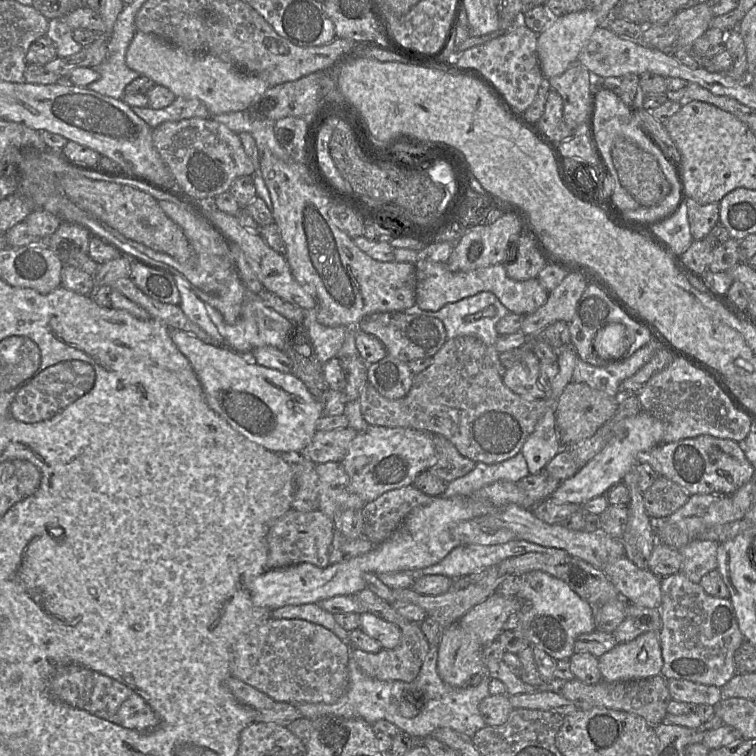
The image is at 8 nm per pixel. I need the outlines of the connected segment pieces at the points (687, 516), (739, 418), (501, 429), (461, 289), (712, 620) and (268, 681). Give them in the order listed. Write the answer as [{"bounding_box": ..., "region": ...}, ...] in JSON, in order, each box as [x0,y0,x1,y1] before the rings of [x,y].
[{"bounding_box":[669,494,744,538],"region":[[[694,494],[677,511],[669,516],[671,522],[697,538],[707,527],[725,524],[744,517],[744,512],[737,508],[731,495]]]},{"bounding_box":[638,357,753,443],"region":[[[678,357],[650,378],[638,399],[643,411],[665,425],[662,443],[700,435],[740,442],[746,439],[753,423],[753,418],[735,406],[711,377]]]},{"bounding_box":[359,336,547,464],"region":[[[475,336],[447,339],[432,358],[432,364],[413,377],[412,387],[403,398],[387,399],[365,383],[359,401],[367,424],[441,434],[474,462],[494,464],[519,453],[547,410],[546,398],[527,400],[510,390],[495,368],[487,346]]]},{"bounding_box":[416,260,548,315],"region":[[[418,260],[416,269],[416,306],[422,310],[437,311],[449,303],[473,296],[481,291],[495,294],[510,312],[527,315],[535,312],[548,299],[548,292],[538,278],[518,281],[510,278],[504,264],[496,264],[470,271],[454,272],[446,263]]]},{"bounding_box":[661,573,744,688],"region":[[[681,573],[663,577],[661,593],[661,675],[721,688],[736,674],[734,654],[744,642],[731,600],[709,595]]]},{"bounding_box":[231,619,350,704],"region":[[[268,619],[240,637],[233,649],[231,675],[275,702],[333,704],[348,689],[350,646],[322,625],[303,619]]]}]

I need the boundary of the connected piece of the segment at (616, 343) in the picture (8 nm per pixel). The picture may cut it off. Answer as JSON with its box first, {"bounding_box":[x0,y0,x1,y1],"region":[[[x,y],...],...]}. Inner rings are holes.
{"bounding_box":[593,323,629,361],"region":[[[609,323],[595,335],[593,348],[597,355],[607,361],[617,361],[629,348],[626,328],[621,323]]]}

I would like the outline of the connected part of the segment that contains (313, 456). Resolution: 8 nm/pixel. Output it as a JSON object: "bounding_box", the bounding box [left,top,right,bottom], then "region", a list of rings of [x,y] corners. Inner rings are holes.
{"bounding_box":[299,427,358,464],"region":[[[350,427],[316,431],[311,442],[299,453],[315,464],[342,462],[357,434],[358,432]]]}

